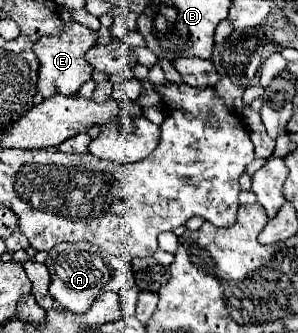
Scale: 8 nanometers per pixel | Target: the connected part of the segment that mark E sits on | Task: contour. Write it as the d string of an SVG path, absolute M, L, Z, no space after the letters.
M71 20L65 22L65 32L61 36L43 36L35 46L35 54L39 58L39 94L43 98L55 96L55 94L77 94L79 86L91 78L93 66L87 64L85 52L95 46L97 32L89 30L87 26Z

